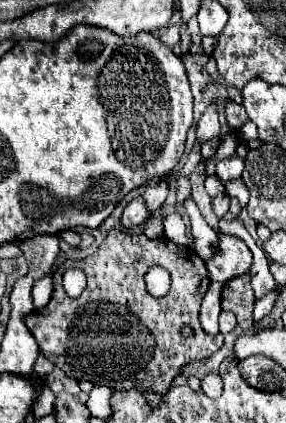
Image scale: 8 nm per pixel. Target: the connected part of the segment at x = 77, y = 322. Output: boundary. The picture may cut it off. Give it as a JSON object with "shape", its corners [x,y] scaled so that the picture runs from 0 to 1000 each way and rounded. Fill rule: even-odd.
{"shape":[[[388,546],[388,551],[374,556],[374,565],[346,579],[346,589],[339,589],[332,603],[318,603],[318,608],[304,608],[304,612],[283,612],[283,617],[241,617],[241,612],[234,612],[220,626],[206,626],[206,636],[185,645],[185,702],[178,702],[178,712],[171,712],[164,726],[150,726],[143,735],[108,735],[101,745],[87,745],[87,768],[94,768],[94,778],[108,783],[108,792],[129,801],[143,835],[150,835],[192,868],[206,868],[234,891],[262,891],[269,901],[304,896],[304,901],[318,901],[318,905],[332,905],[332,910],[374,910],[374,915],[388,915],[395,924],[444,924],[444,920],[479,915],[479,920],[535,920],[535,924],[549,924],[556,934],[577,934],[577,929],[591,924],[591,915],[598,915],[598,901],[626,887],[626,877],[633,877],[633,868],[640,868],[647,858],[703,853],[703,849],[717,849],[717,844],[738,844],[738,839],[745,839],[759,825],[773,825],[773,816],[780,816],[780,792],[773,792],[773,787],[759,787],[759,792],[724,792],[724,787],[703,778],[703,768],[696,768],[696,726],[703,726],[703,712],[710,712],[710,702],[717,702],[724,688],[731,688],[731,655],[724,655],[717,622],[710,622],[710,612],[703,612],[689,598],[675,598],[668,589],[633,584],[633,579],[612,579],[612,574],[598,574],[598,570],[584,570],[584,565],[521,565],[521,560],[507,560],[507,556],[444,556],[444,551],[423,551],[423,546]],[[535,626],[556,626],[556,631],[584,636],[591,650],[598,650],[598,683],[591,683],[591,693],[584,693],[577,702],[535,702],[535,697],[514,688],[507,645],[514,645]],[[241,631],[269,631],[269,636],[283,636],[283,641],[304,650],[304,678],[297,678],[297,688],[290,688],[269,707],[234,702],[227,688],[220,688],[220,678],[213,678],[213,655],[220,655],[227,636],[241,636]],[[640,768],[675,773],[675,783],[682,783],[682,797],[675,797],[675,801],[640,801],[640,797],[633,797],[626,783],[633,783]]]}

